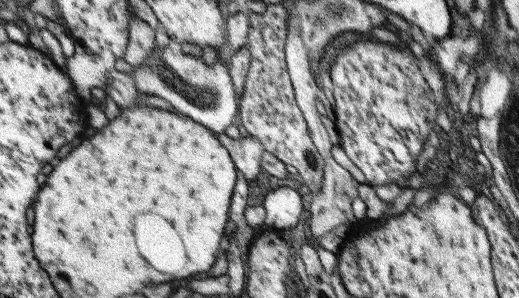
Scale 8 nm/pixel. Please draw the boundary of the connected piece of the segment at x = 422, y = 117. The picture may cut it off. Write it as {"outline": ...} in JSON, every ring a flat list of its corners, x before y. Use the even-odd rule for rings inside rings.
{"outline":[[365,41,365,43,352,45,347,53,341,53,337,57,335,65,331,67,329,81,335,98,333,115,339,132,339,145,344,149,347,157,361,169,367,183,371,186,391,185,415,172,415,163,423,149,423,141,426,141,425,137,429,133,433,133,437,107,445,108,448,103,447,75,441,76,437,61,424,54,418,57,407,45]]}

